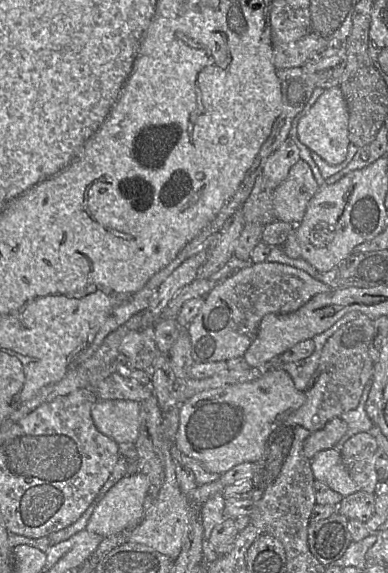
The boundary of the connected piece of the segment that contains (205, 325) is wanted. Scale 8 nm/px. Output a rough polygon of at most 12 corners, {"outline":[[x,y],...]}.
{"outline":[[251,262],[205,296],[187,327],[196,363],[243,357],[266,314],[330,286]]}

